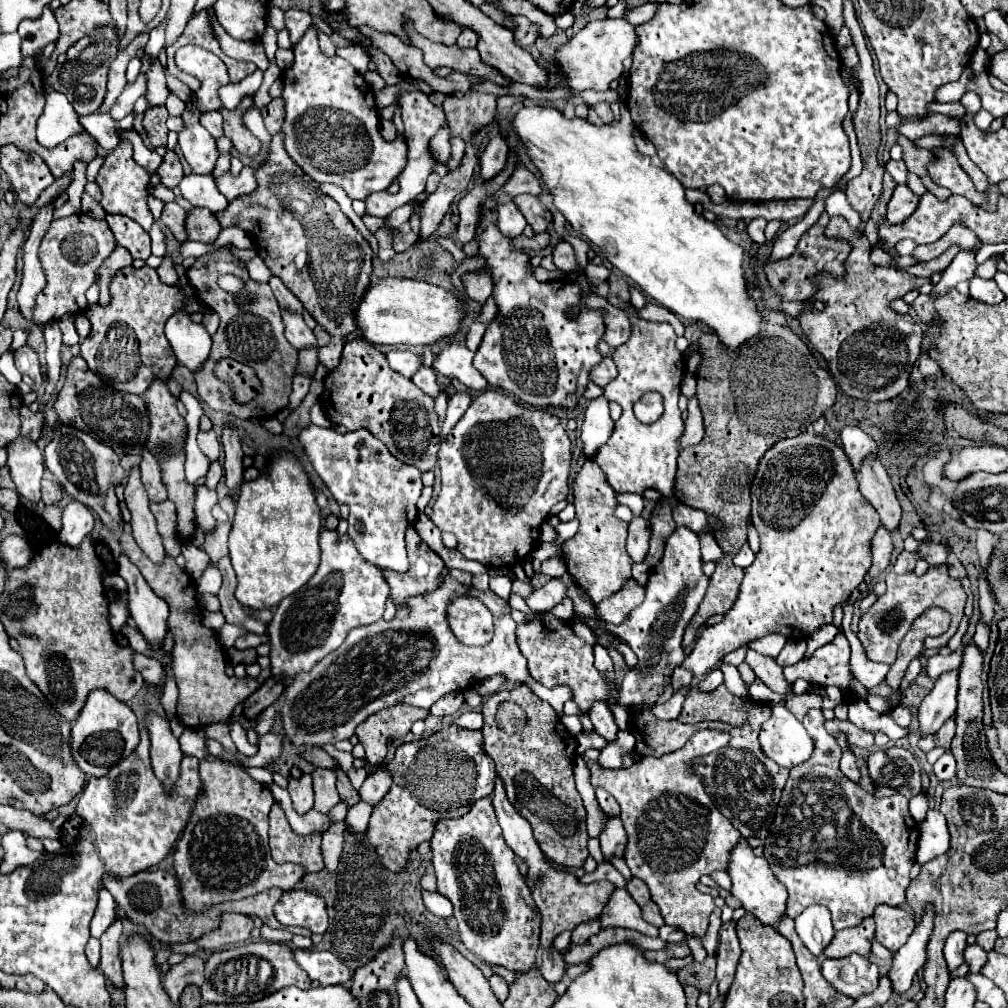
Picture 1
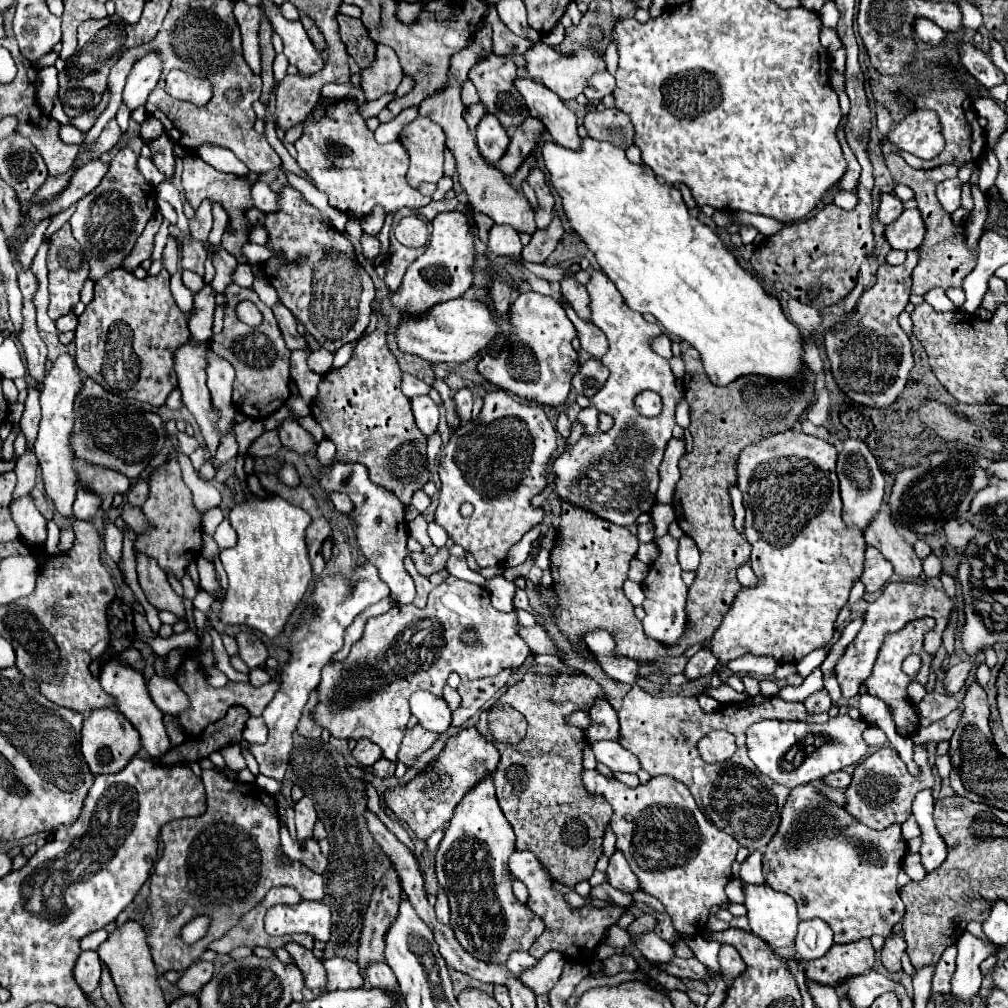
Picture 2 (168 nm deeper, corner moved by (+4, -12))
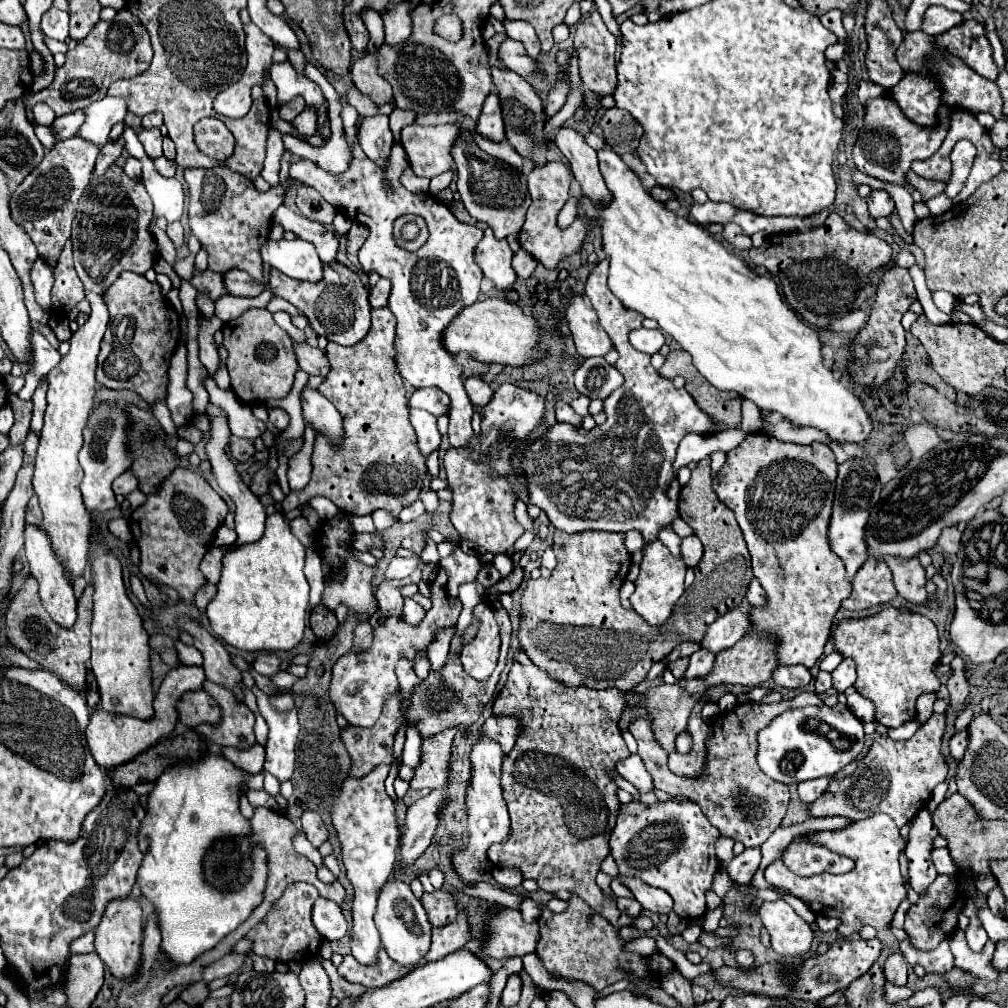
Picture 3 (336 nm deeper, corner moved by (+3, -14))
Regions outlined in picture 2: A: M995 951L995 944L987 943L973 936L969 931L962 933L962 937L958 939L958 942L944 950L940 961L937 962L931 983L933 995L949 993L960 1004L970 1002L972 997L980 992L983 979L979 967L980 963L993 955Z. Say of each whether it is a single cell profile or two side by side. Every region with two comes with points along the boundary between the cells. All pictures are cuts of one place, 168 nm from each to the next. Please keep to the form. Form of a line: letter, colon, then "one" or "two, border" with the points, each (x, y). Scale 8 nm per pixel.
A: two, border (955, 944), (955, 969), (951, 976), (949, 993)

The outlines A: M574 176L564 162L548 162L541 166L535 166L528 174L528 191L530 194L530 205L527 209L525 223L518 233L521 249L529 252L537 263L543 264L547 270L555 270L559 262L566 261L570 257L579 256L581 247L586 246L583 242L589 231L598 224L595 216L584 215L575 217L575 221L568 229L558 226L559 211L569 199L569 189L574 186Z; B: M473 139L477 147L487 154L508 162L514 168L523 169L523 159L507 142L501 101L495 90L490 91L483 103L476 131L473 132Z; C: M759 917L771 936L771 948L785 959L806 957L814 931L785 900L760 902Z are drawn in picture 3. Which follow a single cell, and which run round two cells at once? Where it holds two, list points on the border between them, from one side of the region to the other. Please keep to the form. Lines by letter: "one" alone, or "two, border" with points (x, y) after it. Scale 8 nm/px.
A: one
B: two, border (476, 131), (490, 139), (505, 139)
C: one

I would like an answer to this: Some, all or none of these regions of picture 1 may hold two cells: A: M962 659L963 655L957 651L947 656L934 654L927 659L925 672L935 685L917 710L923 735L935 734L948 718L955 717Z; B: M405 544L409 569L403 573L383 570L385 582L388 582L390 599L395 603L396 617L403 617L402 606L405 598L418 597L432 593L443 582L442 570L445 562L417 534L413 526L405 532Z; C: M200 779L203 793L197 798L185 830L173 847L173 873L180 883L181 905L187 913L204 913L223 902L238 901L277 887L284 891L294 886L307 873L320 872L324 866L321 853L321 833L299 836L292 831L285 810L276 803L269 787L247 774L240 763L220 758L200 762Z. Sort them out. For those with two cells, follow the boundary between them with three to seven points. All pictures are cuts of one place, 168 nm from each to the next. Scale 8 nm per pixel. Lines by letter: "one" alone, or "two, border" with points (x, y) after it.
A: two, border (958, 669), (954, 668), (944, 671), (934, 680)
B: one
C: two, border (275, 802), (268, 814), (270, 856), (277, 863), (298, 864), (307, 872)

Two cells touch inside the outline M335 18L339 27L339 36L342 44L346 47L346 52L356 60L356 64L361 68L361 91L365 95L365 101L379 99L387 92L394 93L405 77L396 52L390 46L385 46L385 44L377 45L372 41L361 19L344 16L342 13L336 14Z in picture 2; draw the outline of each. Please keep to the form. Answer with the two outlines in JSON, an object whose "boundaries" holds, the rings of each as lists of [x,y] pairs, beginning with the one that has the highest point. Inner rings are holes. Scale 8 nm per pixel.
{"boundaries":[[[[342,13],[336,14],[335,18],[346,52],[356,60],[356,64],[360,66],[361,70],[367,70],[375,59],[377,44],[370,39],[361,19],[344,16]]],[[[377,45],[375,59],[367,70],[361,70],[361,91],[365,101],[379,99],[383,94],[395,92],[405,77],[404,70],[390,46]]]]}

